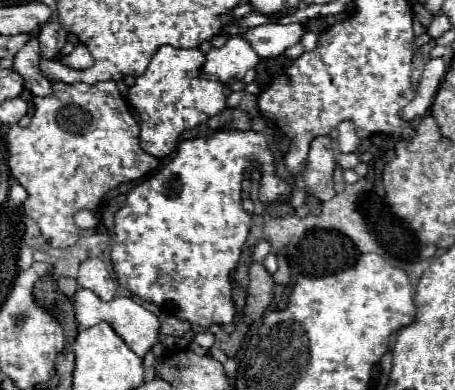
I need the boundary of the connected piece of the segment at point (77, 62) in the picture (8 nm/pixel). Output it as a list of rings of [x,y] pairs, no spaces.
[[[81,43],[75,47],[75,51],[73,51],[71,55],[63,57],[61,61],[63,61],[65,65],[73,67],[73,69],[89,69],[89,67],[93,65],[93,57],[91,57],[89,49],[87,49],[85,45],[81,45]]]

